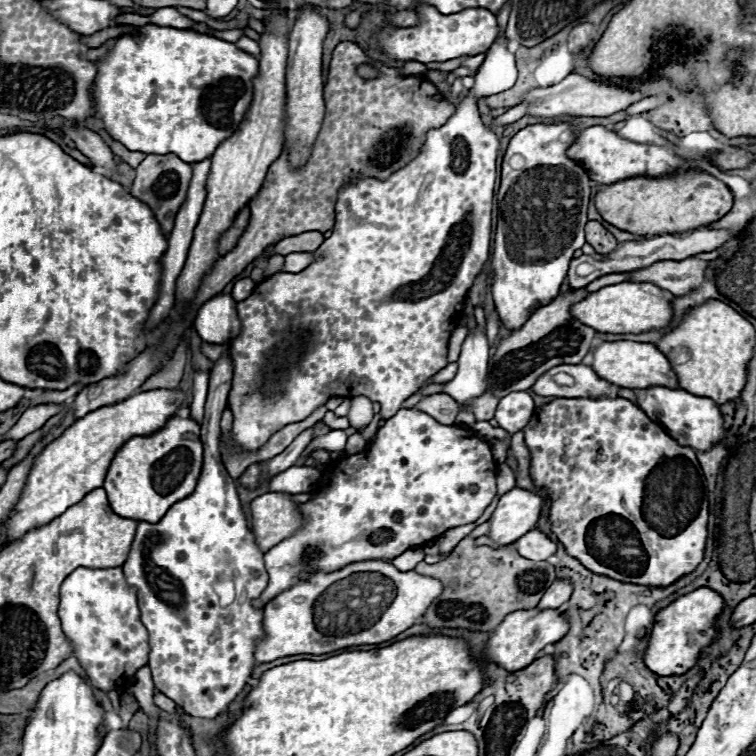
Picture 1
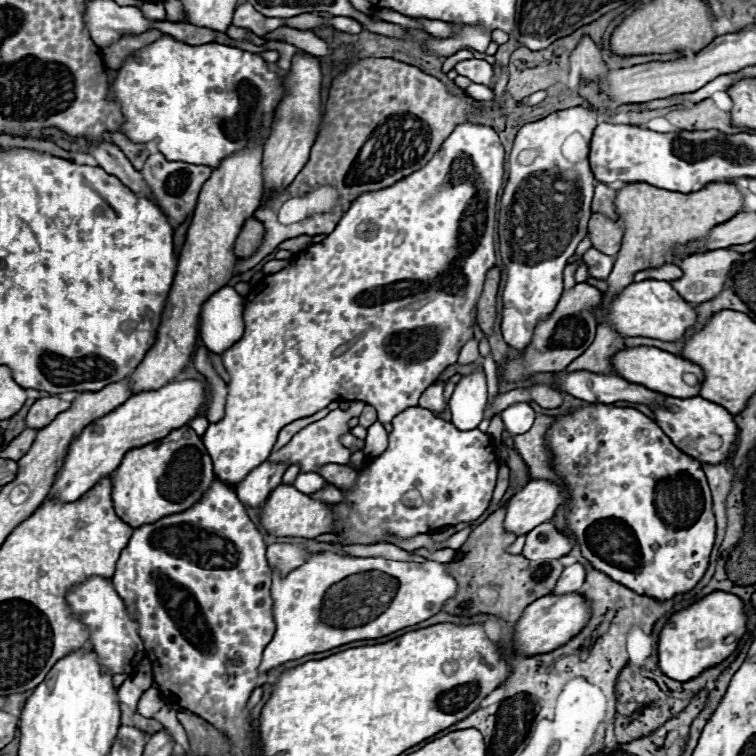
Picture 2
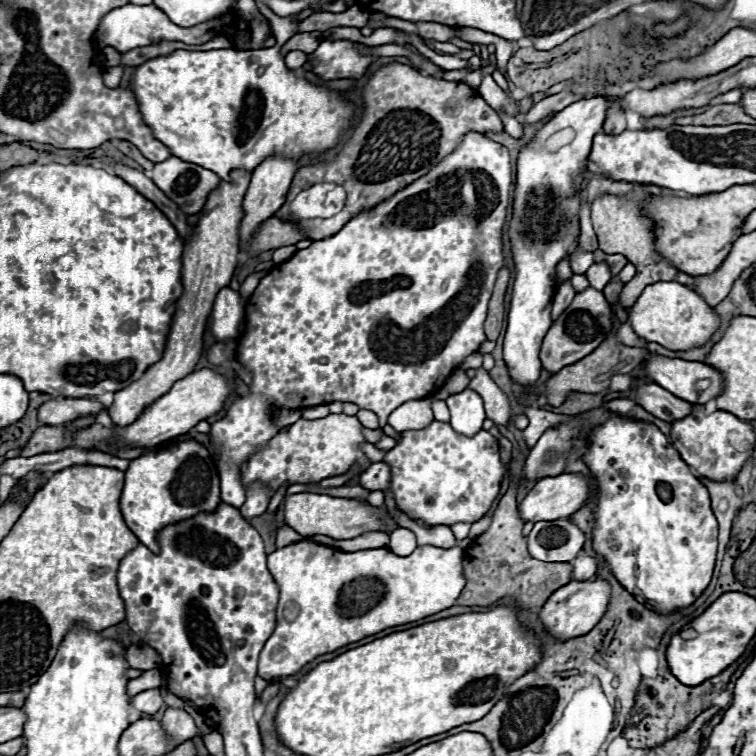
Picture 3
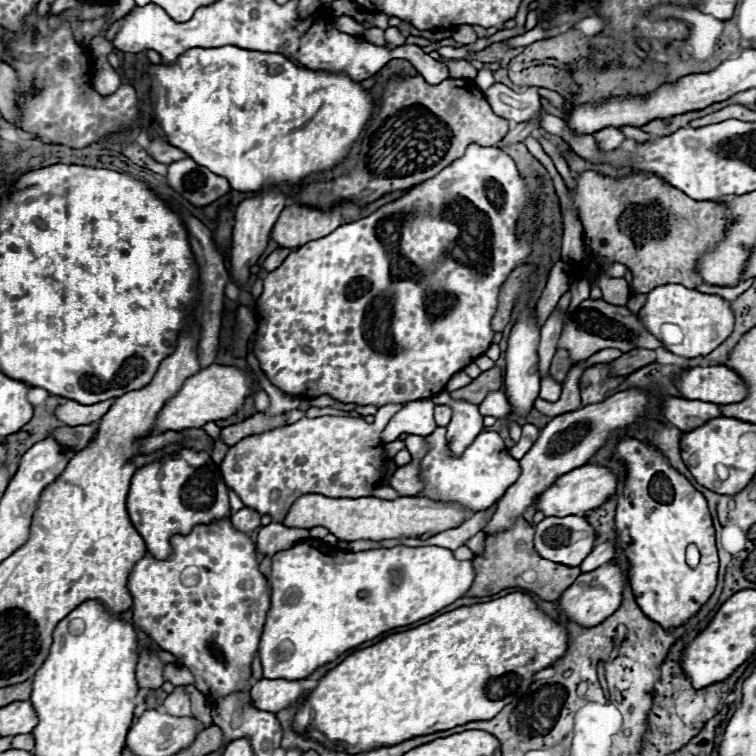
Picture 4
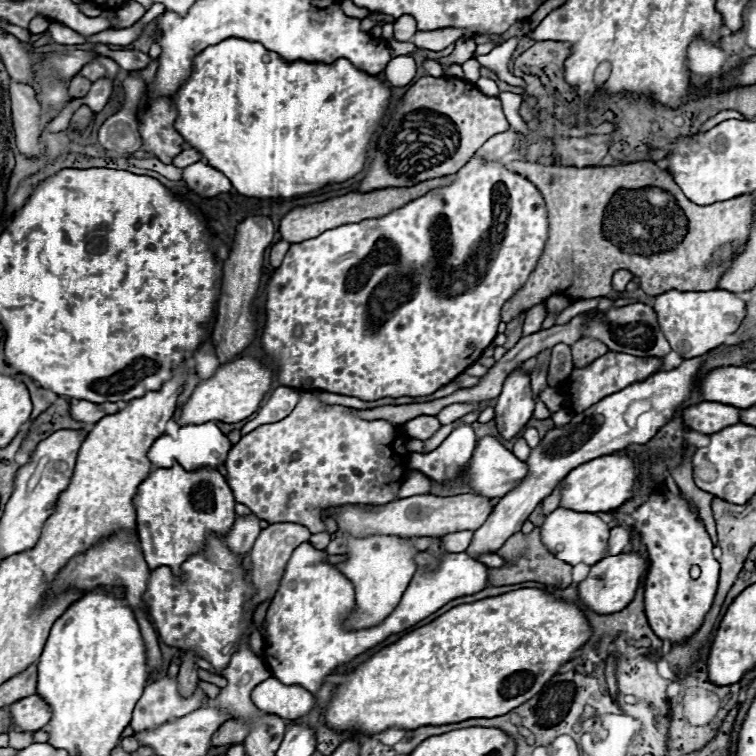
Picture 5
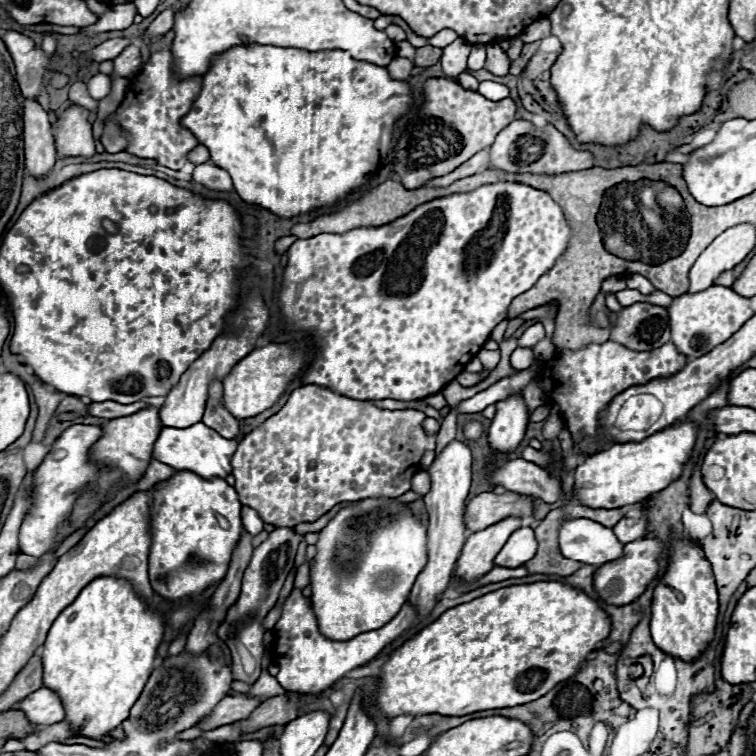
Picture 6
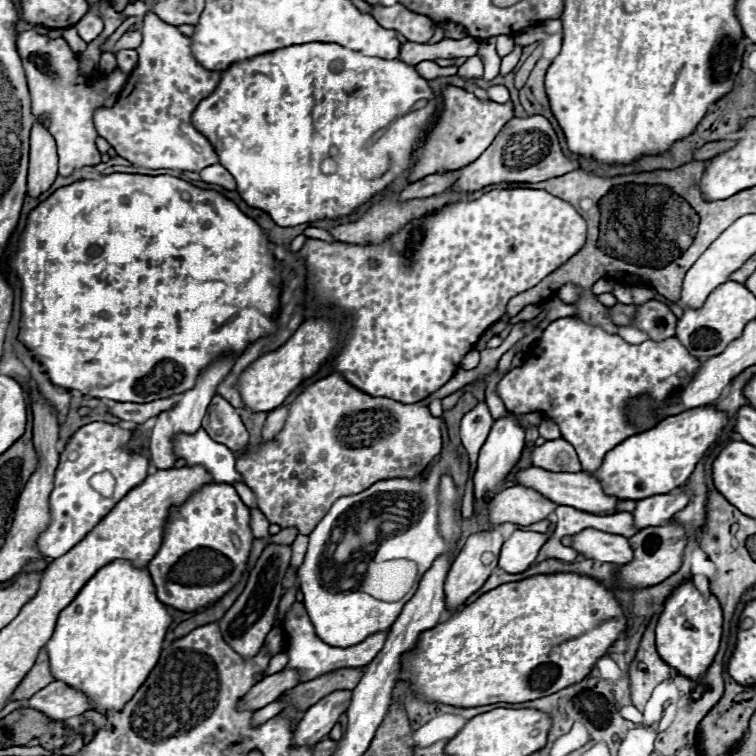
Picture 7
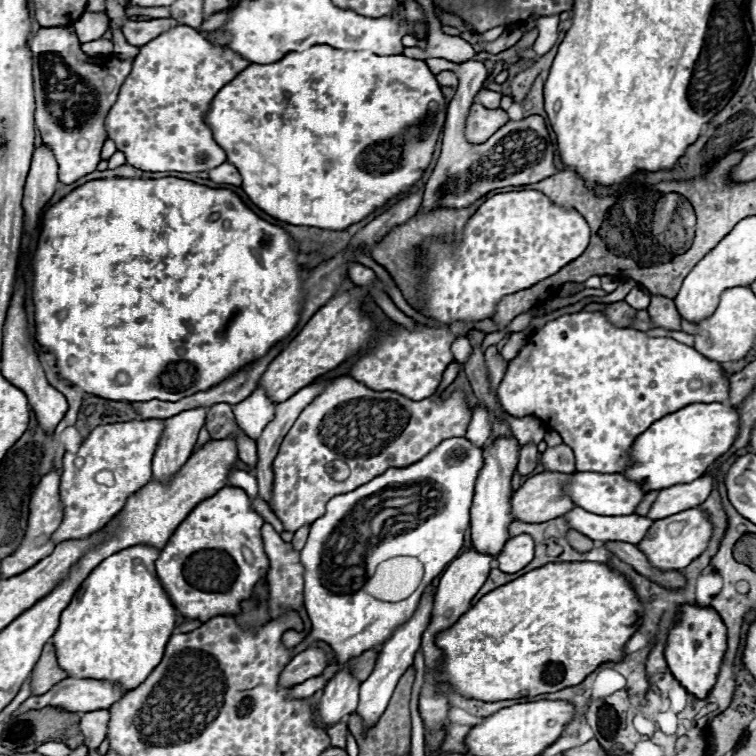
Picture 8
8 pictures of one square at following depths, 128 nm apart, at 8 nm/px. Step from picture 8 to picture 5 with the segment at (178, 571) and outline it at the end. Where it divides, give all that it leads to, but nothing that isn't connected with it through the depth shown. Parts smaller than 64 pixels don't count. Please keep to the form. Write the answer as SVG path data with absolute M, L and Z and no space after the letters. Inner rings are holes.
M180 464L150 472L138 486L134 504L138 512L138 536L150 570L168 566L174 576L182 576L182 562L202 552L208 536L224 538L238 516L232 490L218 470L200 468L188 472Z

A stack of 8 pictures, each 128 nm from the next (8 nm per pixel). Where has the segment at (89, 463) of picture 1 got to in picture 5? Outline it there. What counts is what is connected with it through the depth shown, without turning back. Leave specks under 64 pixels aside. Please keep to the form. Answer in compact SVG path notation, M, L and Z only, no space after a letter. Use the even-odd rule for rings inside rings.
M246 356L238 358L234 362L218 366L216 374L210 380L200 380L192 396L182 408L180 424L204 424L210 420L222 420L222 422L240 422L248 416L252 416L258 408L266 392L272 388L274 382L274 370L262 364L260 360Z

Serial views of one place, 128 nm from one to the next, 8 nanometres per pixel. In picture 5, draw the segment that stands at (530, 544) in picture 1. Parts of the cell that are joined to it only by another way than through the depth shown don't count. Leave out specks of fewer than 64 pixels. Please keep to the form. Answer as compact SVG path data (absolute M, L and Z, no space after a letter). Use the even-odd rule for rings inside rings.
M556 508L550 512L542 524L542 542L550 548L550 552L566 562L566 564L596 564L608 554L608 536L610 528L590 512L572 512L570 508Z

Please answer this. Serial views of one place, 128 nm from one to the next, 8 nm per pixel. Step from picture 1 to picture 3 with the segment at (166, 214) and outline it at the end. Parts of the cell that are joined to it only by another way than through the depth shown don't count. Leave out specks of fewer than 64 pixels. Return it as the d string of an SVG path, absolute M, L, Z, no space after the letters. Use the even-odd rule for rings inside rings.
M176 156L156 162L152 180L186 214L200 212L204 200L208 200L208 194L220 186L220 178L212 170L176 160Z

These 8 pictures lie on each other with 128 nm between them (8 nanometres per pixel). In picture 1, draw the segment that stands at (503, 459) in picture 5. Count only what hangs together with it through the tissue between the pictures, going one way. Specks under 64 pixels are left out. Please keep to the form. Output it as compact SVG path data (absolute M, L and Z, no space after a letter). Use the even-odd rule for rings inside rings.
M402 408L378 428L376 442L368 444L362 454L346 456L340 462L332 460L322 476L320 488L300 506L304 526L294 536L278 542L264 554L268 586L254 606L264 606L276 594L288 590L300 580L308 580L314 570L334 572L346 564L362 560L396 558L406 550L426 544L442 536L446 530L476 522L492 498L496 496L496 460L490 444L474 430L462 426L444 426L426 412Z

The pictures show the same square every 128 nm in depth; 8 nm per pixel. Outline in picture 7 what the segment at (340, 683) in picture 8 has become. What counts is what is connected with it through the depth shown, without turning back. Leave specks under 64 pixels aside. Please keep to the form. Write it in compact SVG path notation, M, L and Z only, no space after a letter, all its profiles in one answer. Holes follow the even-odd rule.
M336 690L324 698L320 698L312 708L306 710L304 718L298 722L294 730L294 744L296 746L312 746L326 736L334 724L338 724L340 716L346 712L350 704L352 692Z

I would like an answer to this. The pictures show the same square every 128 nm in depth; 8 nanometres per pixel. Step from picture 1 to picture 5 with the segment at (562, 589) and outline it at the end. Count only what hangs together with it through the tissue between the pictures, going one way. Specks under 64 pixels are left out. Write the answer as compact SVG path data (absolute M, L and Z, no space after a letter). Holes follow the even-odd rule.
M622 524L610 530L610 542L608 542L608 554L620 554L630 544L630 526Z

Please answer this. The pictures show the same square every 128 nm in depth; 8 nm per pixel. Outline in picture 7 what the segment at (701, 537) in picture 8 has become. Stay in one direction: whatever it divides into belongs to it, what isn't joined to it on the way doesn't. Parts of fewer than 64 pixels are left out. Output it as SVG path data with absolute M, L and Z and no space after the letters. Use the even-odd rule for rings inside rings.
M668 522L664 526L642 528L638 534L634 534L630 538L630 546L634 550L634 560L620 566L620 570L618 570L620 586L624 586L624 588L644 588L644 586L654 586L654 584L664 582L668 576L672 576L674 572L680 570L686 542L688 542L688 536L686 536L684 524Z

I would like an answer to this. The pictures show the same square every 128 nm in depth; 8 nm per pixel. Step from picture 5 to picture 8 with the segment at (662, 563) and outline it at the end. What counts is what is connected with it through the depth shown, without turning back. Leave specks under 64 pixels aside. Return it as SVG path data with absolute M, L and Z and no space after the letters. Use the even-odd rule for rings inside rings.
M684 604L680 610L682 610L682 618L680 622L674 624L674 628L668 634L668 646L664 650L664 656L674 678L690 694L704 700L712 692L718 680L718 672L726 654L726 626L712 608Z

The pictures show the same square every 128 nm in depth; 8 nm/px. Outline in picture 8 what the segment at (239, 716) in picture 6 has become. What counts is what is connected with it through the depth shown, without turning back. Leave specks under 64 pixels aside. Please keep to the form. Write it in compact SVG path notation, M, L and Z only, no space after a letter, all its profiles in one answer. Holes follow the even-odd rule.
M310 646L304 652L300 652L298 656L294 656L294 660L284 668L280 676L280 686L302 684L308 678L320 676L326 666L328 666L328 660L326 660L324 648Z

